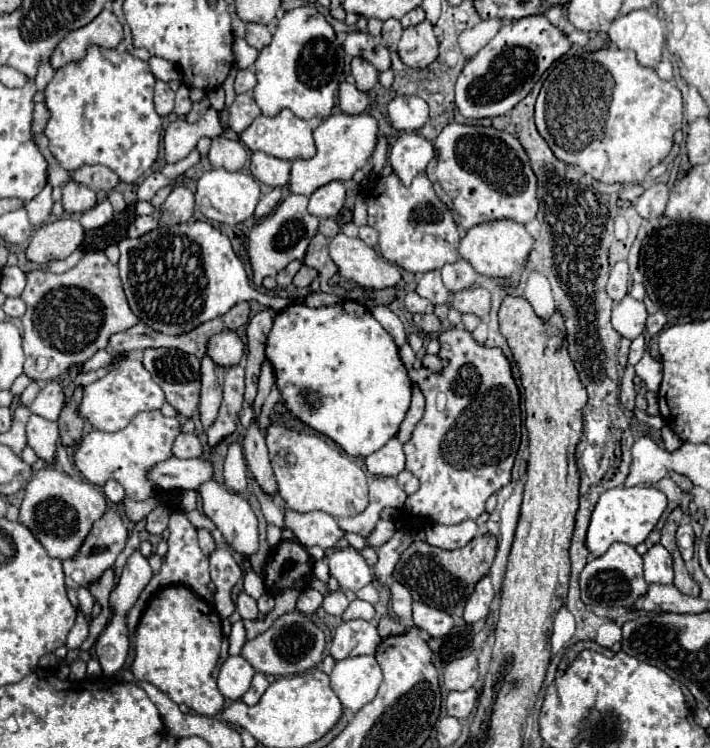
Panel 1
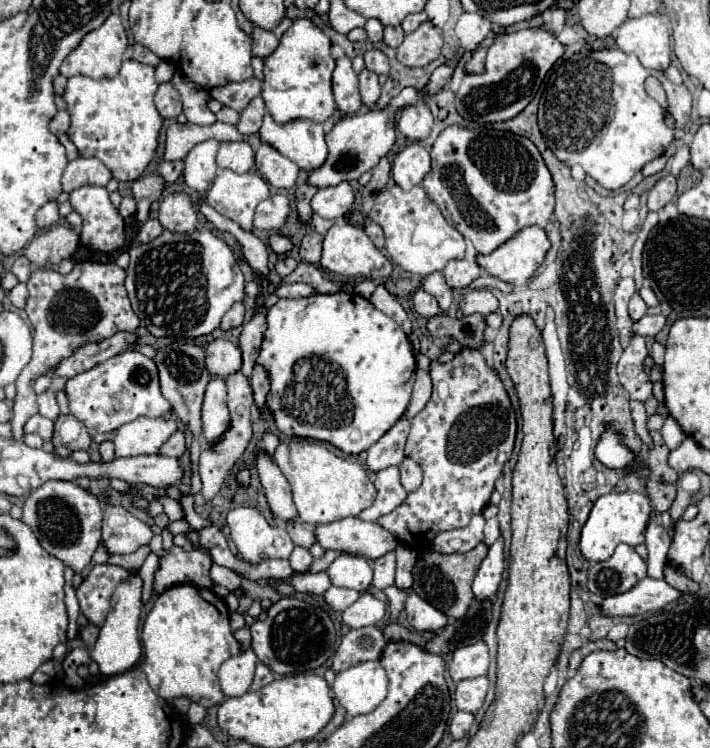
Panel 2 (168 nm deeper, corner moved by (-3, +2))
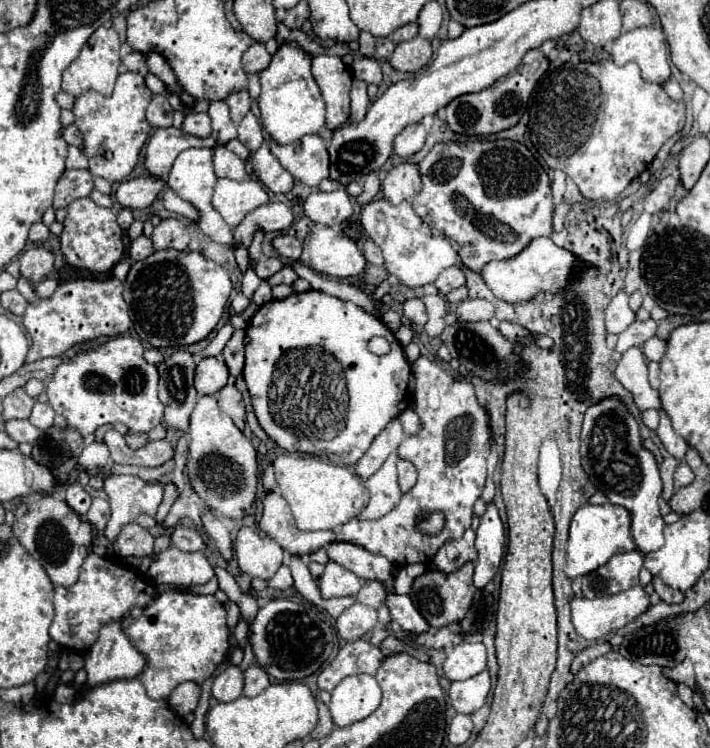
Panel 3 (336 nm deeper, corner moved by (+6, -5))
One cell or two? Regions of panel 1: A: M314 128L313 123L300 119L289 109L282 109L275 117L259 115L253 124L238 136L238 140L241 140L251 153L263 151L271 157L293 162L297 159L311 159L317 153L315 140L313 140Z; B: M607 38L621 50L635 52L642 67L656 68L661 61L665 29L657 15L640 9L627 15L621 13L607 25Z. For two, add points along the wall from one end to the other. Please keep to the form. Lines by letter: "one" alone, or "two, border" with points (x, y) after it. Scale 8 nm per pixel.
A: one
B: one

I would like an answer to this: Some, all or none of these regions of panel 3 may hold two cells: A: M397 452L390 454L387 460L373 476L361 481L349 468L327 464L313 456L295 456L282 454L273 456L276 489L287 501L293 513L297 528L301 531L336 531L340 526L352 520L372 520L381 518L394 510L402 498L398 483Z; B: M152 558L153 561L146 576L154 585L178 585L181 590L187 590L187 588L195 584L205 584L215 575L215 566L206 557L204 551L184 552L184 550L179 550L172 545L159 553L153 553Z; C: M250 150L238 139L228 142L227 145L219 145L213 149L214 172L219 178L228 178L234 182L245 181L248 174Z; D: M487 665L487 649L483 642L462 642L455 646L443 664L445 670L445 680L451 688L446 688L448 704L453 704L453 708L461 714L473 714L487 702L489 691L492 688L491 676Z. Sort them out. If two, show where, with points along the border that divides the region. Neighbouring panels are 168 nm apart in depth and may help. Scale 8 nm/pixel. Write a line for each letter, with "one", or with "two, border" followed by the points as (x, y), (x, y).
A: two, border (364, 481), (363, 484), (368, 492), (369, 499), (364, 508), (355, 516)
B: one
C: two, border (225, 147), (236, 153), (247, 164)
D: two, border (485, 666), (481, 671), (465, 679), (450, 680), (448, 682)

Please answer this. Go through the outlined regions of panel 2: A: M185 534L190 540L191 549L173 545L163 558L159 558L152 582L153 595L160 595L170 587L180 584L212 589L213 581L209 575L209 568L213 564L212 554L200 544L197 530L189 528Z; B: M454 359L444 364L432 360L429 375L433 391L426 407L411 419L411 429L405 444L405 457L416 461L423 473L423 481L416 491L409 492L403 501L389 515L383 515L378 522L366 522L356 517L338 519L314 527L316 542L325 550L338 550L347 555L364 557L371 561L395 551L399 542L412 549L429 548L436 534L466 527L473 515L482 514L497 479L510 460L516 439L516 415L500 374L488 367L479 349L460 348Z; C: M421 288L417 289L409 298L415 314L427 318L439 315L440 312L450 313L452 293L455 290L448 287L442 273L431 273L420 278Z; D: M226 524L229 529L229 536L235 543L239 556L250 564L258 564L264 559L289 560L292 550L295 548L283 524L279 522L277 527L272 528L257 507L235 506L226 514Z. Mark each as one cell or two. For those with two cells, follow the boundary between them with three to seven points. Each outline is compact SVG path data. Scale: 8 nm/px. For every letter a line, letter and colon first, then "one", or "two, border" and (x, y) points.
A: one
B: two, border (377, 523), (386, 528), (398, 542)
C: two, border (420, 288), (423, 288), (437, 301), (441, 311)
D: one

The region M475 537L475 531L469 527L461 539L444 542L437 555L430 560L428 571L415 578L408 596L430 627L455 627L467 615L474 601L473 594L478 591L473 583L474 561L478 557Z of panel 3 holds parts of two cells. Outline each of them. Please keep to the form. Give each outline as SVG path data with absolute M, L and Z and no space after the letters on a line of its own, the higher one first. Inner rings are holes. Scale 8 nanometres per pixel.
M469 527L461 539L444 542L437 551L437 555L430 560L429 568L451 574L467 562L474 563L478 557L477 549L474 546L475 537L475 531Z
M467 562L467 564L456 572L451 572L451 574L429 568L422 576L415 578L411 593L408 596L410 596L413 605L430 627L437 629L444 626L455 627L467 615L469 607L474 601L473 594L478 591L473 583L473 576L474 563L471 562Z

